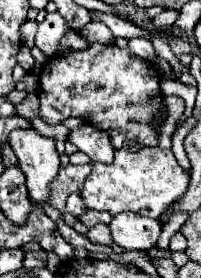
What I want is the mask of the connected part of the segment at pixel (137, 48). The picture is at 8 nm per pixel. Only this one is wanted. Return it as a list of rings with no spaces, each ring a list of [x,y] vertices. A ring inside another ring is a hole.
[[[131,38],[128,41],[128,47],[137,57],[141,57],[141,59],[145,59],[145,61],[153,61],[153,59],[155,59],[155,49],[153,49],[153,45],[151,45],[148,39]]]

